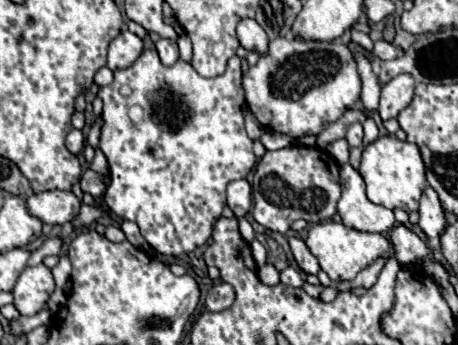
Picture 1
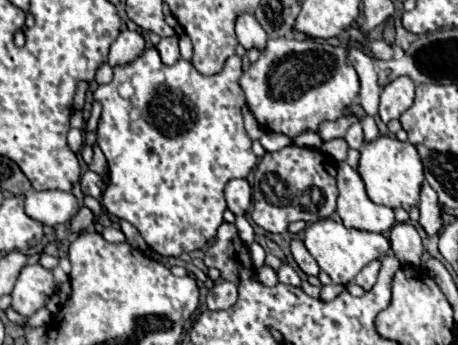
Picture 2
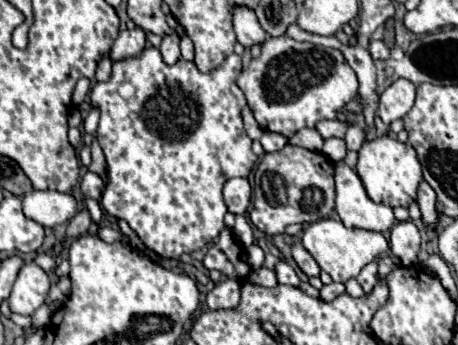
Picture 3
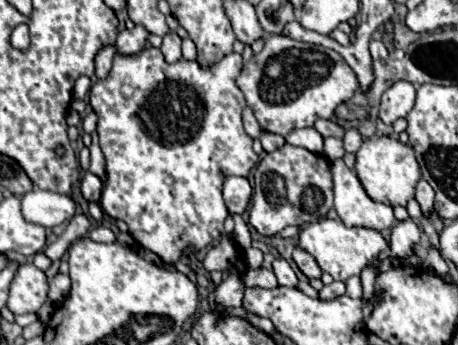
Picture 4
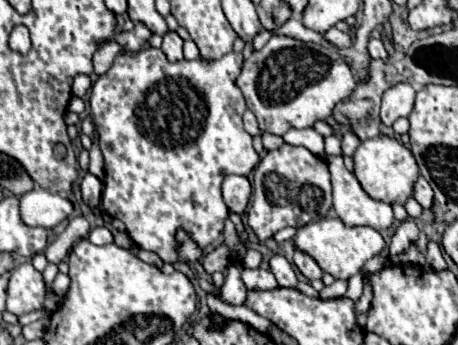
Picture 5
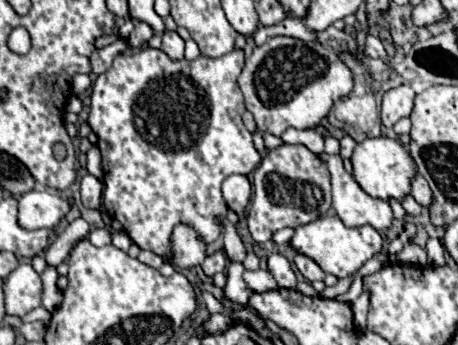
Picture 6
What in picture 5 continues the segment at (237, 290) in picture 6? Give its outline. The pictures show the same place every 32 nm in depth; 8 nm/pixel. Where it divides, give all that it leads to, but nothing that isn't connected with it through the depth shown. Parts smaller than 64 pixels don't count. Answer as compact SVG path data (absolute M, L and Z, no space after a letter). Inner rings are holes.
M232 264L228 270L226 270L226 280L224 284L220 286L220 292L218 292L218 300L226 302L226 304L232 304L232 306L240 306L244 304L246 300L246 286L240 278L240 270L238 270L238 264Z

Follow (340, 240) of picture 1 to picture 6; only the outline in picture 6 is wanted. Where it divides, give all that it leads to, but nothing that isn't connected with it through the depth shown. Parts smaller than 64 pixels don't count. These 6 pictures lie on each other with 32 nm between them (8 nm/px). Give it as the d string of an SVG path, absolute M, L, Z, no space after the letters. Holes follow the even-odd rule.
M322 216L310 224L294 228L290 244L296 252L310 256L326 274L334 274L336 278L346 278L356 274L366 260L378 254L382 250L384 240L378 234L378 230L374 230L372 226L346 228L338 216Z

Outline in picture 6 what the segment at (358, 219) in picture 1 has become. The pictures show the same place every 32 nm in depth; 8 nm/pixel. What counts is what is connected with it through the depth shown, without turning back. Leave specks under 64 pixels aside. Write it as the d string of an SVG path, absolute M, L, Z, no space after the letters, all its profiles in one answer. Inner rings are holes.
M320 156L332 174L332 206L346 226L372 226L386 230L394 216L388 202L368 196L352 174L344 170L340 156Z

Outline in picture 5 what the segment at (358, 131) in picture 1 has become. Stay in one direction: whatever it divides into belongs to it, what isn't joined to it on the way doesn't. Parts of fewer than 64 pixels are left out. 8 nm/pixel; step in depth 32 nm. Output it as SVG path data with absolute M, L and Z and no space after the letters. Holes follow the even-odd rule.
M346 132L342 136L342 150L344 150L346 156L352 156L358 146L360 146L360 138L354 132Z

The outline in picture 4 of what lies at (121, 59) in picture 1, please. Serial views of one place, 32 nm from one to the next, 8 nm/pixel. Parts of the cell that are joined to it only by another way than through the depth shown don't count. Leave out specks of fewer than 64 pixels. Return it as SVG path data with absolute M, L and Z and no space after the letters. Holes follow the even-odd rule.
M134 26L134 30L122 30L114 44L116 54L120 56L138 54L146 46L146 38L148 38L148 30L144 30L142 26Z

